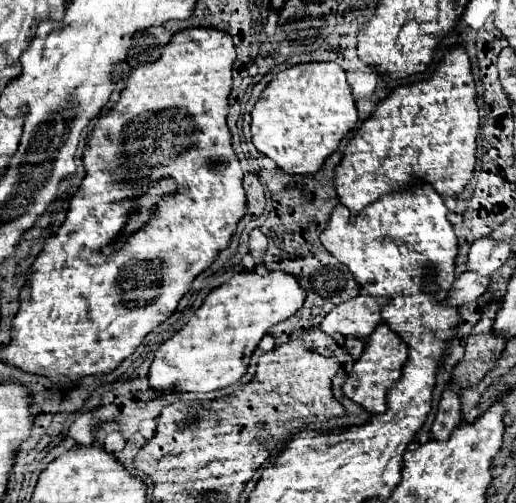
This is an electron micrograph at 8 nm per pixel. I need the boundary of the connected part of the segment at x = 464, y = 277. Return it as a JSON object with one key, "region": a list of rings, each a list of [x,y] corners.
{"region":[[[466,271],[454,283],[454,289],[452,289],[450,297],[448,297],[448,303],[452,303],[452,305],[464,305],[464,303],[476,301],[480,295],[486,293],[488,285],[490,285],[490,277]]]}

